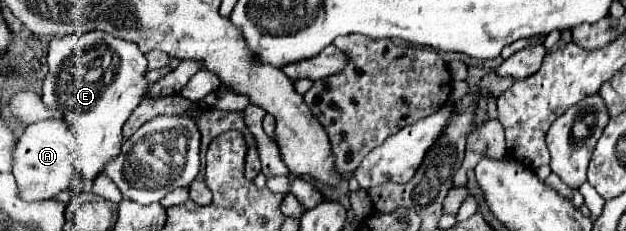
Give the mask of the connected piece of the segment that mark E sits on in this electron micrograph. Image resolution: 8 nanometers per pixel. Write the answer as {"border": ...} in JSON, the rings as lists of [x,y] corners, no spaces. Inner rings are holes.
{"border":[[[91,31],[91,33],[83,33],[81,37],[65,35],[51,39],[47,65],[49,65],[49,73],[43,79],[43,93],[41,93],[43,103],[49,109],[61,111],[63,119],[75,129],[77,145],[79,145],[75,169],[83,175],[85,181],[91,181],[105,167],[109,159],[119,155],[121,139],[123,139],[121,129],[129,119],[129,115],[133,113],[133,109],[141,103],[141,97],[149,87],[149,83],[143,79],[143,73],[147,69],[147,59],[133,41],[113,37],[105,31]]]}

